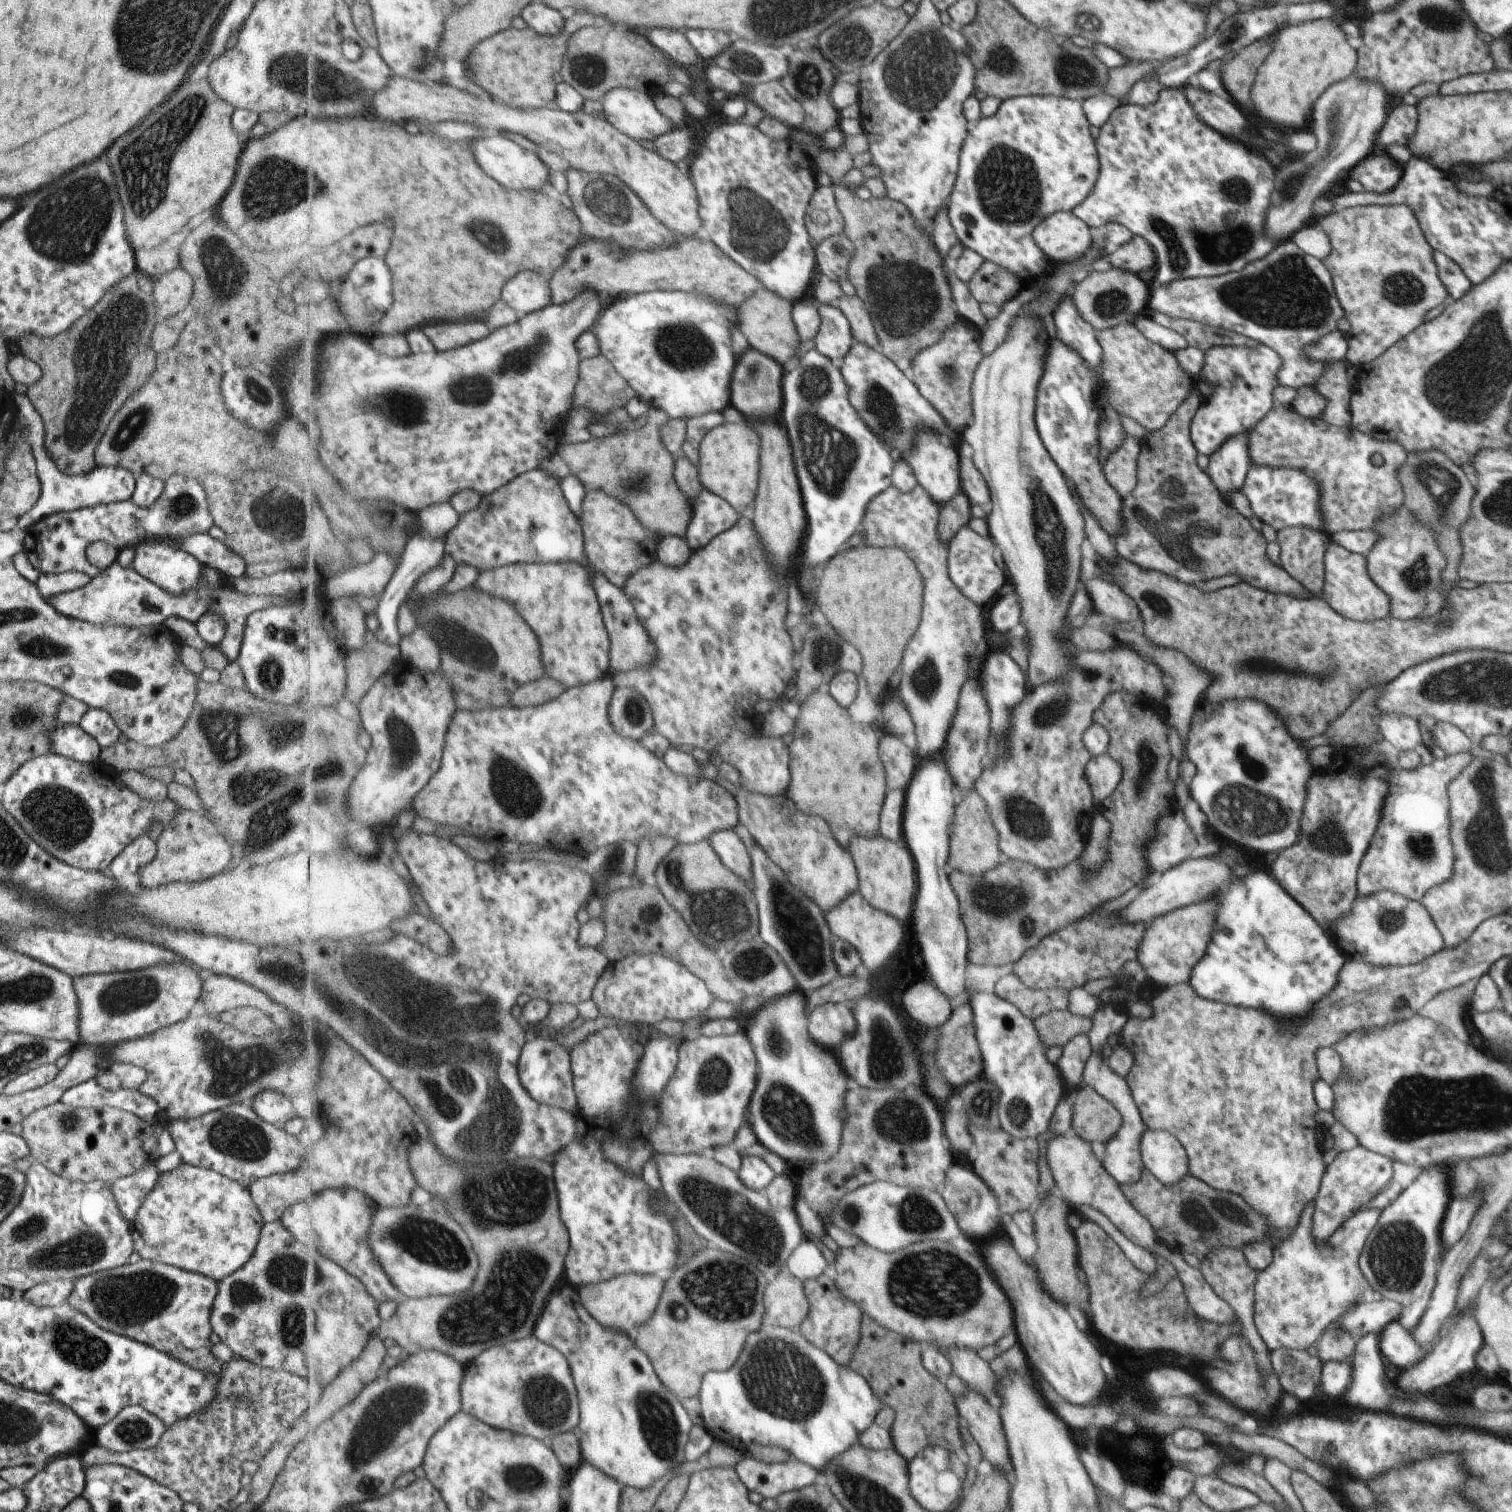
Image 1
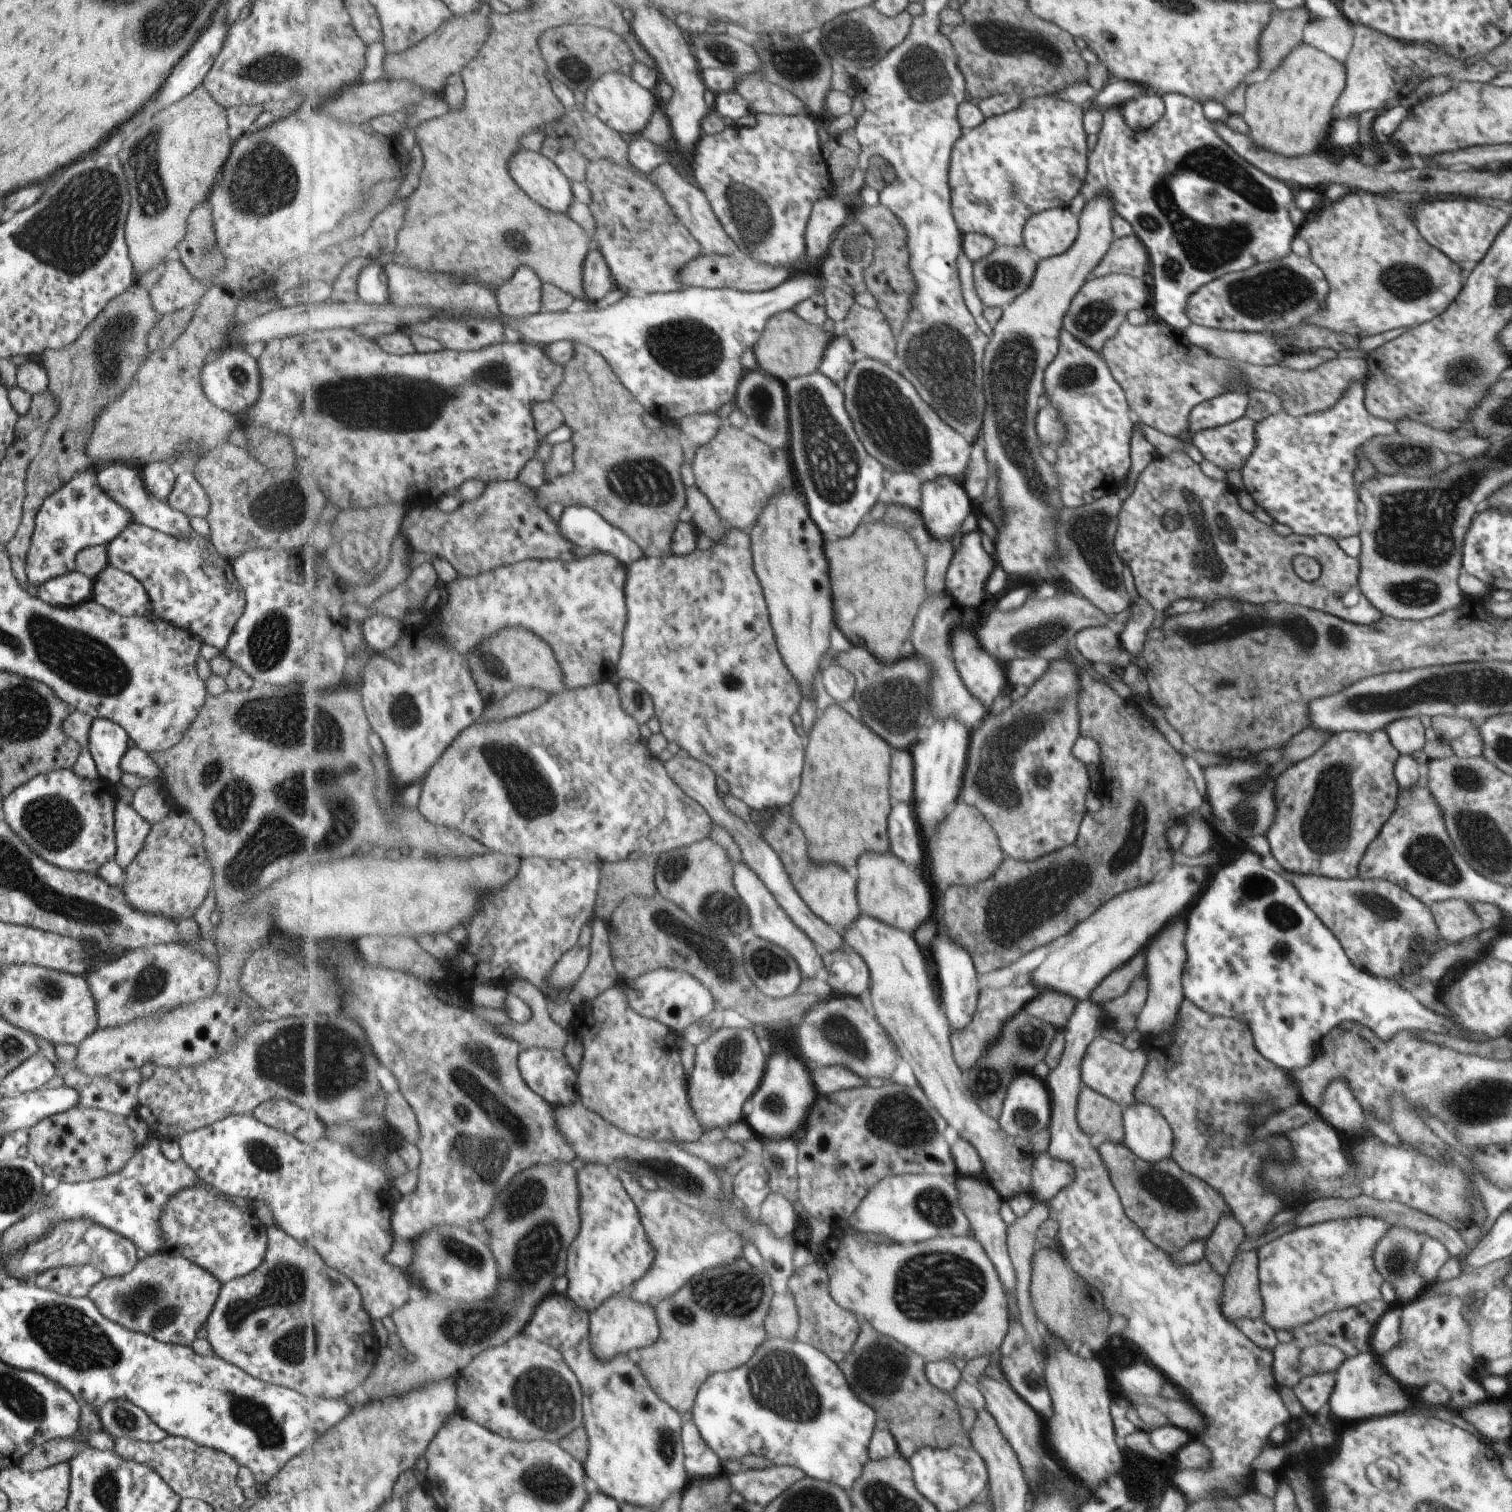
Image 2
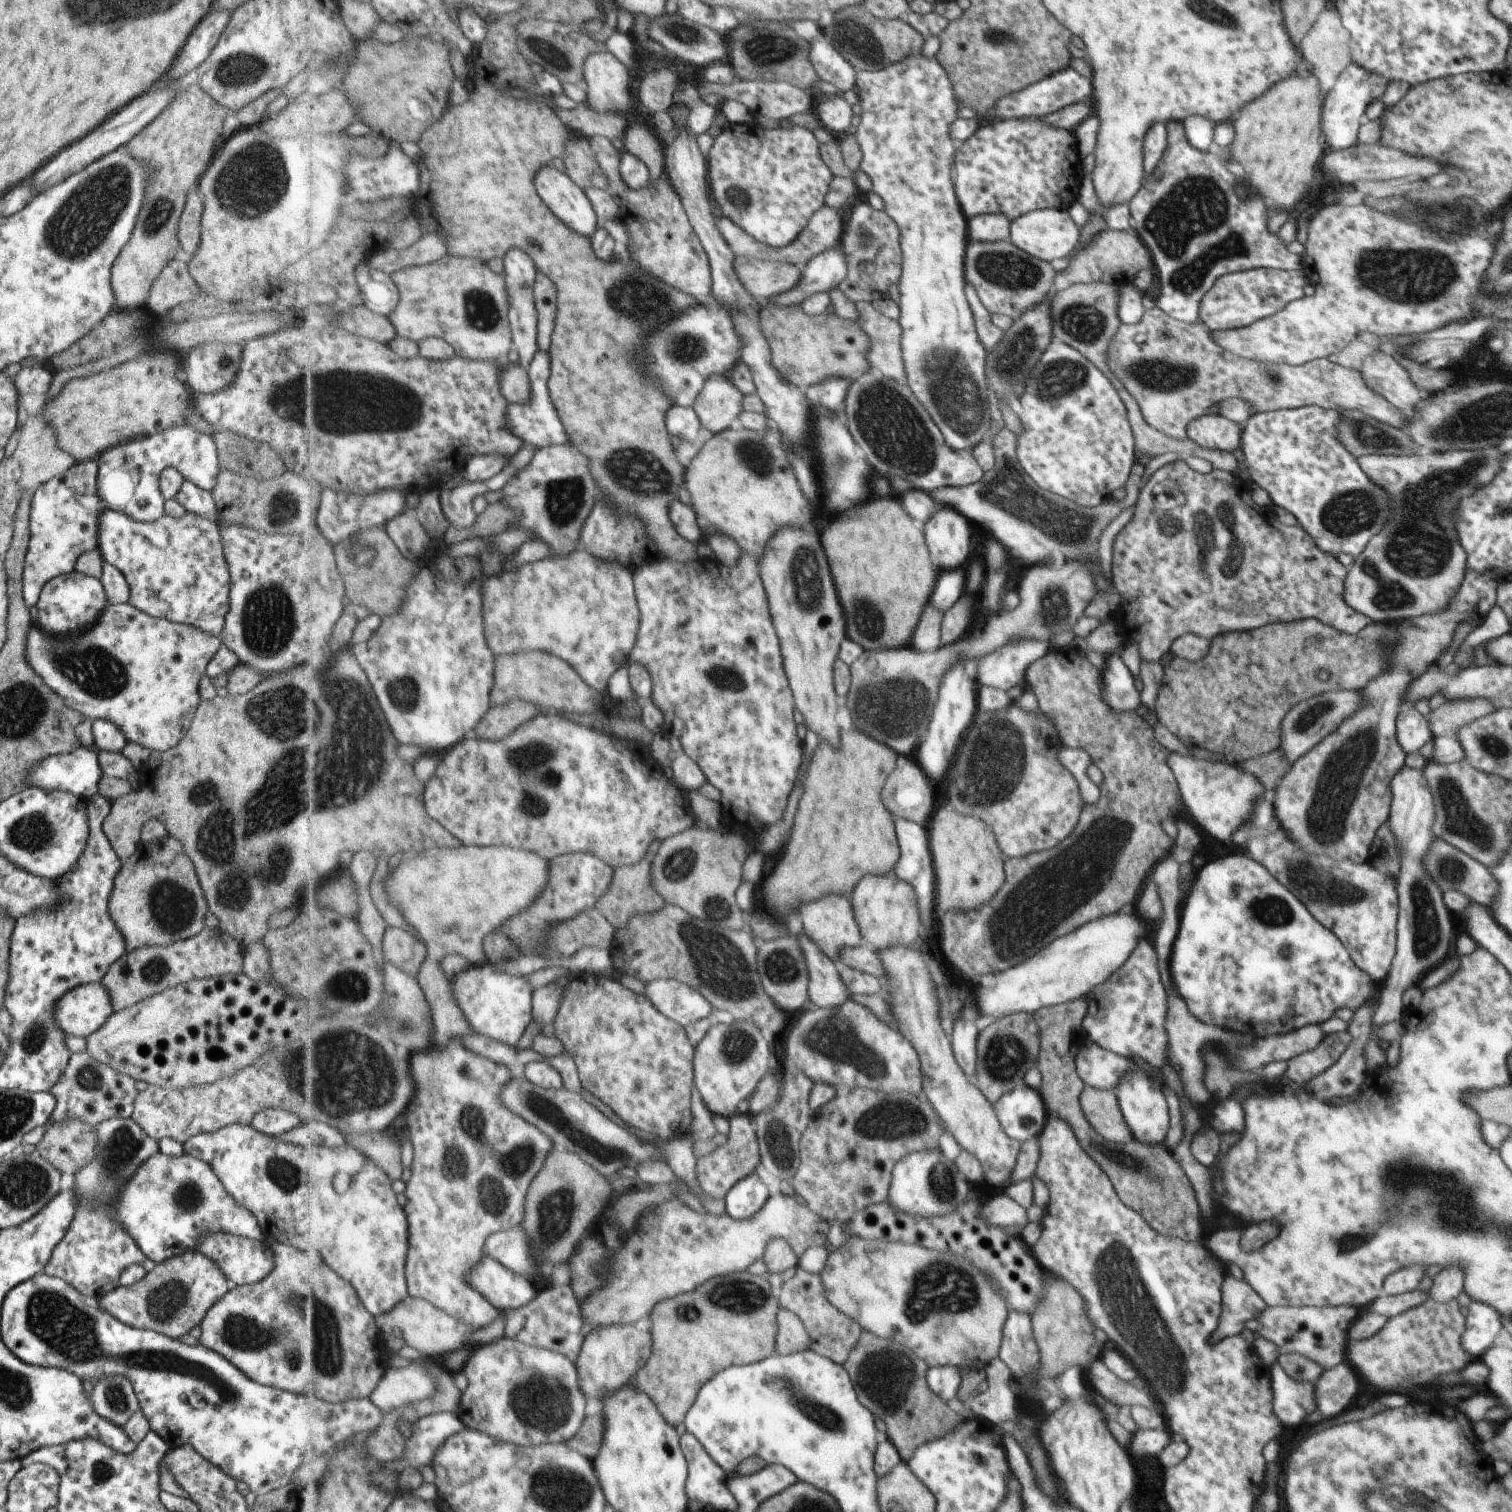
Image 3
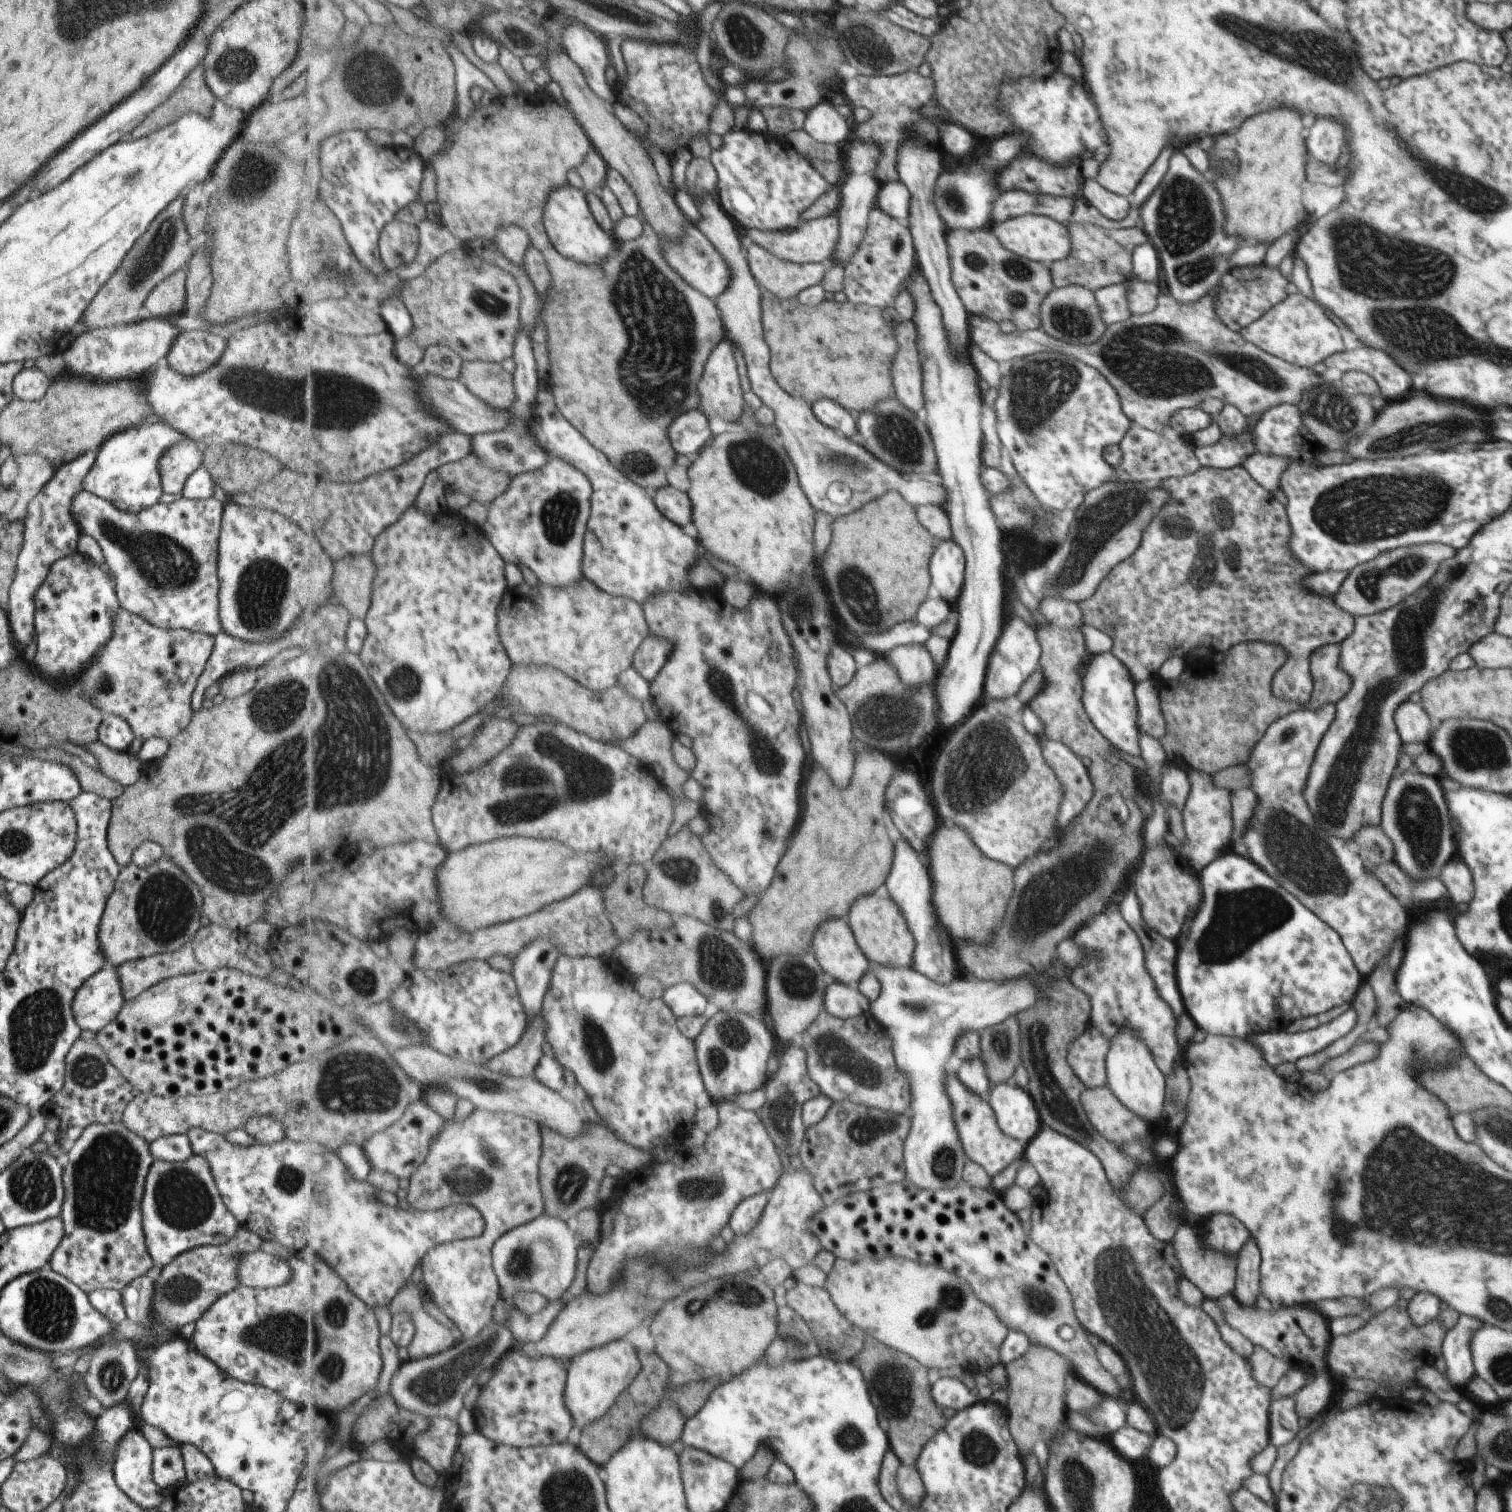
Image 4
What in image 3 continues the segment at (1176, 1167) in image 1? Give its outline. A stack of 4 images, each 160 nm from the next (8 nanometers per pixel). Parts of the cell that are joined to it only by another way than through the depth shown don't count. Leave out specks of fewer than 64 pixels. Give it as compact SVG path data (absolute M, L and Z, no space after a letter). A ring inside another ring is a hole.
M1137 1062L1123 1076L1118 1082L1118 1088L1115 1089L1115 1095L1119 1101L1123 1120L1133 1140L1144 1145L1163 1144L1168 1132L1168 1103L1167 1098L1163 1095L1162 1087L1153 1084L1149 1076L1143 1070L1139 1070Z

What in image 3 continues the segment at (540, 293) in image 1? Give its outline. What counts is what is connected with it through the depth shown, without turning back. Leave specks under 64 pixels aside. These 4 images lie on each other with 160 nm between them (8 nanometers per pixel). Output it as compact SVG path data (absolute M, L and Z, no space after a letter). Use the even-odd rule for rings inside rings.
M521 249L509 251L503 258L504 271L506 276L506 288L509 295L509 320L512 325L514 347L518 352L519 364L528 370L538 348L538 310L534 295L534 284L538 275L538 268L534 260Z

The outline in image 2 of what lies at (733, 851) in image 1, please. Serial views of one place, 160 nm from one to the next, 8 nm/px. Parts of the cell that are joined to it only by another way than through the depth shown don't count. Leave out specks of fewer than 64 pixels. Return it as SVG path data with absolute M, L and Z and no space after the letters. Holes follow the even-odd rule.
M745 860L740 863L735 862L734 883L737 892L748 906L752 918L751 935L757 935L788 949L798 960L805 977L824 978L827 971L825 970L823 956L819 956L815 952L811 939L793 922L787 911L775 900L773 893L763 884L763 881Z

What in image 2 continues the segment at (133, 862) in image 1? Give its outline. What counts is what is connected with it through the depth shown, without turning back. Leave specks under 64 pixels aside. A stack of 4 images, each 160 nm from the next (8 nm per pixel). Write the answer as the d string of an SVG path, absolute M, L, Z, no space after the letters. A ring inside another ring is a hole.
M118 796L114 800L114 861L124 872L147 840L150 824Z

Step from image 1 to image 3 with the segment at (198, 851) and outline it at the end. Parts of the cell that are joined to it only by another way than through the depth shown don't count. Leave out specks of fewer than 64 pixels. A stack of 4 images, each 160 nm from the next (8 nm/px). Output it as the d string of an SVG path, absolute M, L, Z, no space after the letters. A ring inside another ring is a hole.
M167 834L159 844L139 844L131 856L121 862L108 898L109 914L124 936L128 952L144 946L165 946L196 935L204 927L207 910L191 859L185 854L183 845Z

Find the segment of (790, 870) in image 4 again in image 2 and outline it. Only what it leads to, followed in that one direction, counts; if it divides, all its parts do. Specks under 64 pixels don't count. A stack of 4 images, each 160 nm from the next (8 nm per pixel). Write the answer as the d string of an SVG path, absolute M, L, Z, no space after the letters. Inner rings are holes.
M837 702L821 711L814 726L805 762L815 762L815 766L805 766L803 788L791 804L792 815L813 840L810 857L856 871L863 852L889 853L893 848L887 832L887 820L894 807L889 792L891 748L869 725L849 716ZM827 762L835 762L835 766L827 766Z

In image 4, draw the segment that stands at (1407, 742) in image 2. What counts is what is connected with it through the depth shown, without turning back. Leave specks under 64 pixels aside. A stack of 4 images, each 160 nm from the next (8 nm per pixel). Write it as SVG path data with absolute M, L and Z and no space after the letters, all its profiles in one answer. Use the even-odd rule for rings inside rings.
M1407 700L1393 711L1393 725L1401 740L1427 744L1434 722L1421 706Z

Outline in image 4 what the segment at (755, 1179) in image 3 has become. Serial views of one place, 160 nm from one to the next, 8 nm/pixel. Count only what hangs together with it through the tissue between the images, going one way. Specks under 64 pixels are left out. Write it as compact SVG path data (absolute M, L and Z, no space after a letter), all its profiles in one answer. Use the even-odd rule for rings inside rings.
M763 1191L751 1195L738 1204L729 1222L730 1228L735 1235L748 1233L757 1226L770 1198L771 1193Z

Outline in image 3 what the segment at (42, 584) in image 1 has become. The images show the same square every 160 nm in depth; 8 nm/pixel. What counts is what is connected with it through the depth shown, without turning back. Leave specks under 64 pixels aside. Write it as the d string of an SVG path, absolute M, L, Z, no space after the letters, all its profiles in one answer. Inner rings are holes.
M73 570L69 574L48 580L40 590L36 600L37 627L50 635L81 633L89 628L100 612L109 604L99 579L85 576Z

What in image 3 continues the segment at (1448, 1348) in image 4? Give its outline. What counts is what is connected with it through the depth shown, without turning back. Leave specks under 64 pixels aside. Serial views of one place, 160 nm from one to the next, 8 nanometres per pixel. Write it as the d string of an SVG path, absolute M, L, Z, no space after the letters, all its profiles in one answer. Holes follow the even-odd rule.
M1471 1301L1465 1317L1465 1330L1460 1345L1473 1358L1480 1358L1501 1330L1500 1312L1488 1304Z

